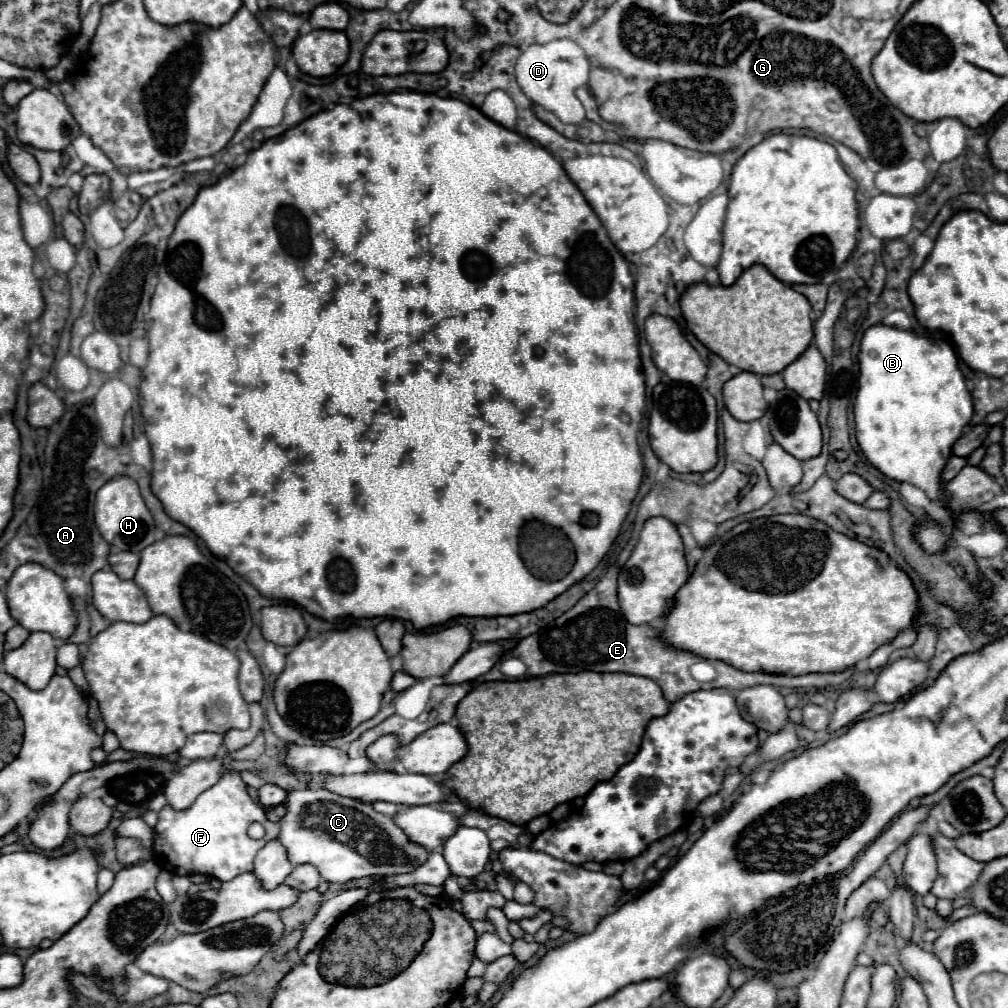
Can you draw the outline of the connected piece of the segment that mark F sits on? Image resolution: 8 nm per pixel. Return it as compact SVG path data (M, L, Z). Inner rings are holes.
M226 772L212 788L202 792L192 808L172 810L164 806L158 814L154 828L154 860L162 870L172 874L204 874L228 882L244 872L252 870L256 852L278 836L278 824L266 820L264 810L252 802L246 784L238 772ZM252 822L260 822L266 828L266 836L252 840L246 830Z

